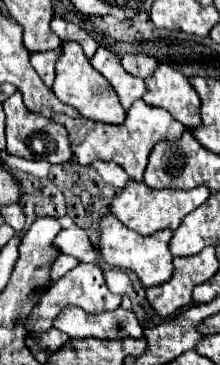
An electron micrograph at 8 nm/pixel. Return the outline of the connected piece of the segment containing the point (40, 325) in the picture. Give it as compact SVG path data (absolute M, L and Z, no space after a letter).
M80 263L76 268L67 272L58 282L54 282L50 286L50 290L42 296L40 304L34 308L34 312L28 316L26 320L26 330L28 332L46 332L52 328L52 322L54 318L66 308L66 306L80 306L84 311L90 312L90 314L102 314L106 310L116 310L120 306L120 300L122 296L118 294L112 294L106 286L106 280L104 280L104 274L100 270L98 264L93 263Z

